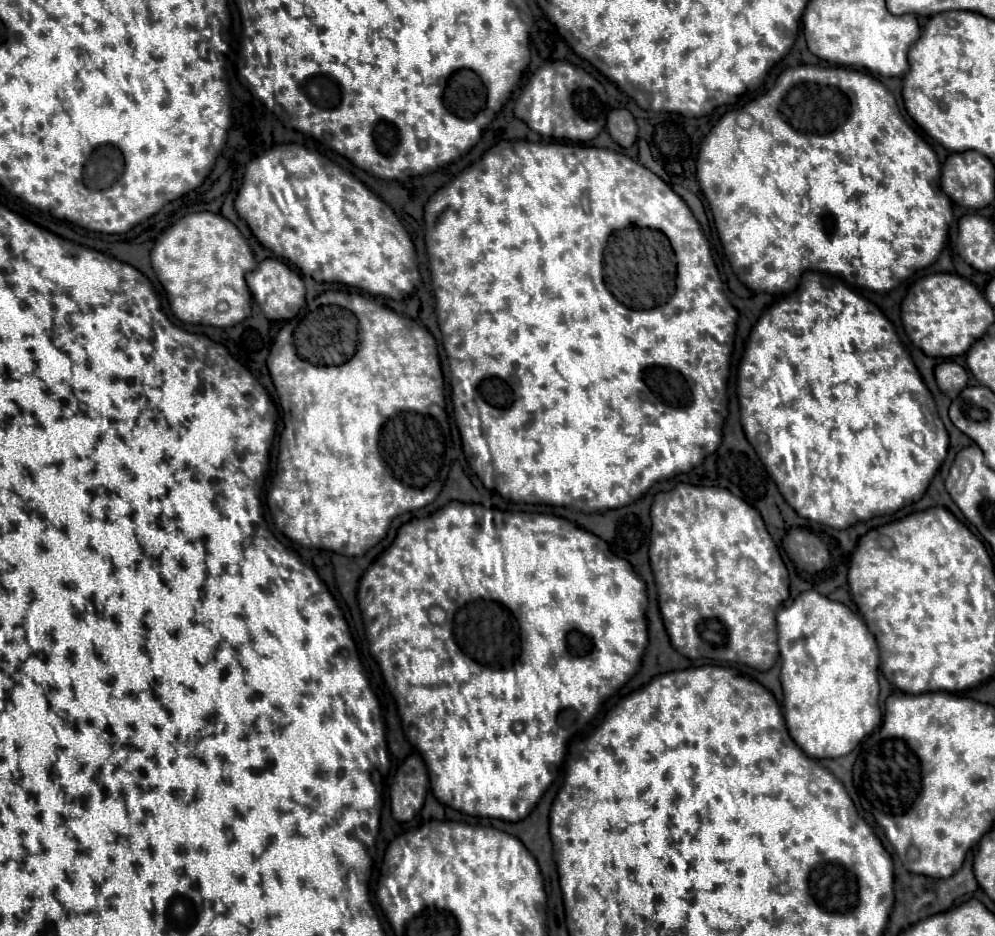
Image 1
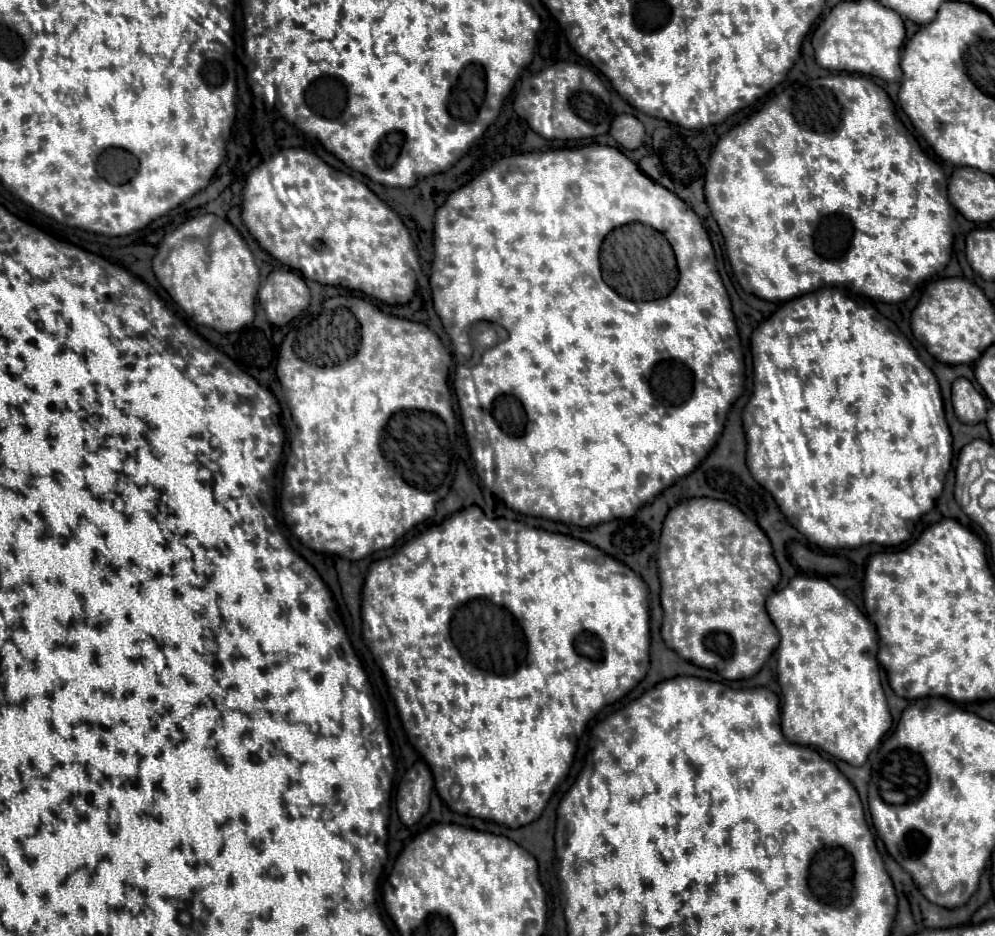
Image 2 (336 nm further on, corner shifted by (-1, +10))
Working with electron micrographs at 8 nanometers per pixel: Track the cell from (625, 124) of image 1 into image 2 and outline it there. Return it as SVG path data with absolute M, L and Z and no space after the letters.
M617 115L615 121L611 123L611 131L609 135L619 143L623 145L625 149L639 149L641 143L643 143L643 137L645 137L645 129L641 125L641 121L633 115Z

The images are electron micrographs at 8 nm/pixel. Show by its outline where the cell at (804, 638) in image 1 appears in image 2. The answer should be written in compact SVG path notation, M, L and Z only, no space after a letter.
M807 574L795 575L785 589L771 593L767 597L767 611L780 636L775 656L783 701L783 735L791 743L823 749L835 759L861 767L893 725L879 677L879 643L875 627L853 605L853 601L839 593L826 578Z

